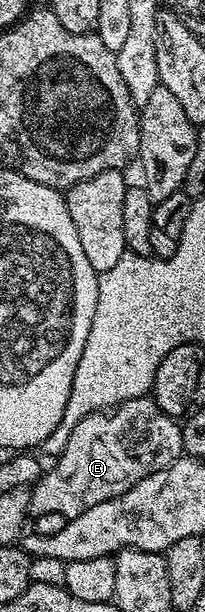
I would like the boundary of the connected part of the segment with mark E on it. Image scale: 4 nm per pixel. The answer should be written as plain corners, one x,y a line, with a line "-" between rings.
151,395
139,396
133,400
127,400
124,404
118,404
111,410
103,412
91,412
70,434
66,446
59,456
55,457
52,472
45,471
40,479
30,489
29,513
33,517
42,514
62,514
66,517
74,517
90,510
90,506
98,506
98,502
106,502
110,498
120,496
130,486
142,482
150,474
154,474
163,468
169,468
175,460
180,459
184,447
182,446
182,434
180,424
173,417
167,416
156,405

